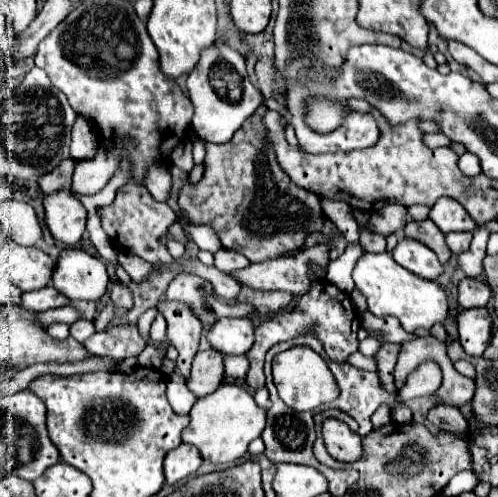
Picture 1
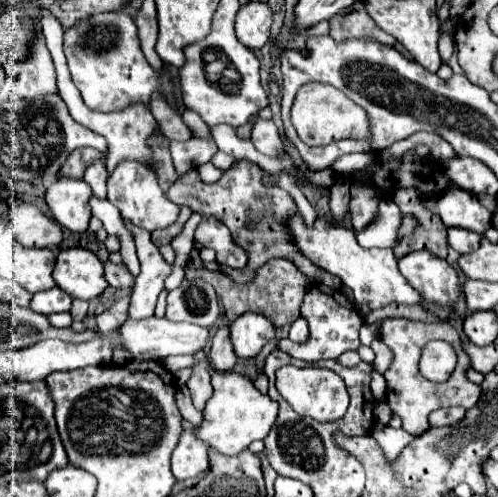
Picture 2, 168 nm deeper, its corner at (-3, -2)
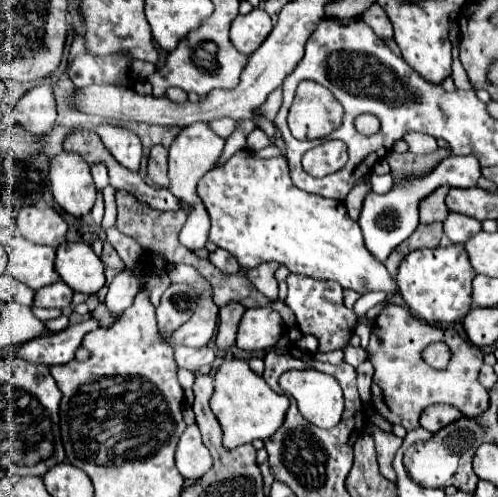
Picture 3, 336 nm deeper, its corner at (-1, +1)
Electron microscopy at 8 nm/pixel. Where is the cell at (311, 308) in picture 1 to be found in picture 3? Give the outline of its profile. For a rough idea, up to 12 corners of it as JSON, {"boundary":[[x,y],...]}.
{"boundary":[[287,278],[285,303],[319,352],[349,346],[357,314],[337,282]]}

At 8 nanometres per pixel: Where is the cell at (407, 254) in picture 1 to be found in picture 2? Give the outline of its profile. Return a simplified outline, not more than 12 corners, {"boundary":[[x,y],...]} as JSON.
{"boundary":[[427,251],[399,259],[423,301],[455,309],[459,273]]}

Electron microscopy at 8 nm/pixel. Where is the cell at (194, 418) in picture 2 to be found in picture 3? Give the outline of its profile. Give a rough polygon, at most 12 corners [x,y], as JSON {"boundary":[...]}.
{"boundary":[[195,424],[179,438],[175,464],[183,478],[201,478],[211,454]]}

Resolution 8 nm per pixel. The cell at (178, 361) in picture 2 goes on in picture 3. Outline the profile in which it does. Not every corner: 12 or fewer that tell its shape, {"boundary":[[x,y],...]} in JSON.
{"boundary":[[243,360],[215,372],[225,450],[269,438],[289,398]]}

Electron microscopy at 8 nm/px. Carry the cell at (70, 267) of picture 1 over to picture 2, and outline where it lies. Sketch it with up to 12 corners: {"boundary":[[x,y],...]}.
{"boundary":[[63,249],[55,281],[85,301],[107,289],[103,265],[89,249]]}

